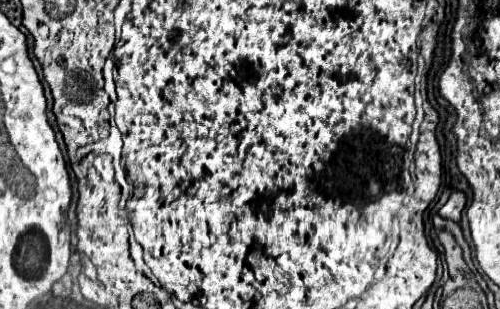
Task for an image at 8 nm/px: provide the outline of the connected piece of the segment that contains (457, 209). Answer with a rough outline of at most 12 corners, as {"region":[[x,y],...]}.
{"region":[[453,190],[439,210],[443,218],[459,222],[467,206],[467,194]]}

